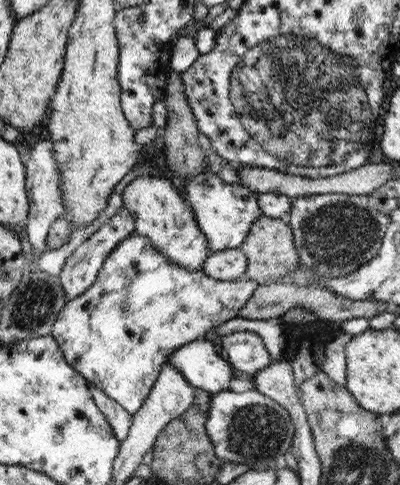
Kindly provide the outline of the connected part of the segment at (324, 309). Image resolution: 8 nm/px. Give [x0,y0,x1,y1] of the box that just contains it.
[239,283,372,322]

